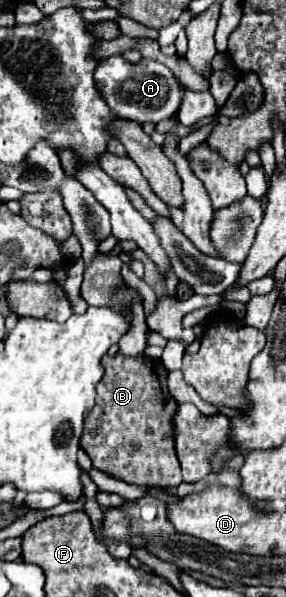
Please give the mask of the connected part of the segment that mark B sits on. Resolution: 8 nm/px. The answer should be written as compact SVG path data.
M144 355L138 357L104 357L102 359L104 377L96 385L96 405L84 419L84 435L80 439L82 449L90 455L92 467L114 475L126 483L134 485L154 485L154 487L178 487L182 483L180 463L174 451L174 431L172 431L172 417L176 413L176 401L170 397L166 389L166 375L160 359L150 359Z

